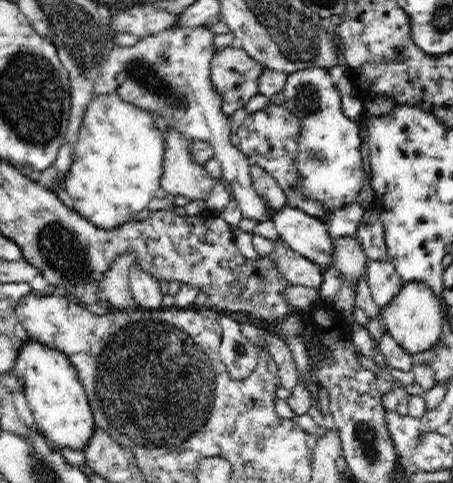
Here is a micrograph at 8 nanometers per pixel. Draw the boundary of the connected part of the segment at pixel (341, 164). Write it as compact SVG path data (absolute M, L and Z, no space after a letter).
M313 65L307 68L294 70L286 74L285 84L283 85L283 96L285 97L284 107L295 114L295 117L302 124L302 134L299 142L298 151L298 170L300 171L301 185L311 199L319 199L321 203L327 205L327 209L346 206L346 204L356 202L357 194L361 186L365 184L365 174L359 148L361 129L357 120L348 120L341 110L341 92L333 84L329 77L327 67Z

